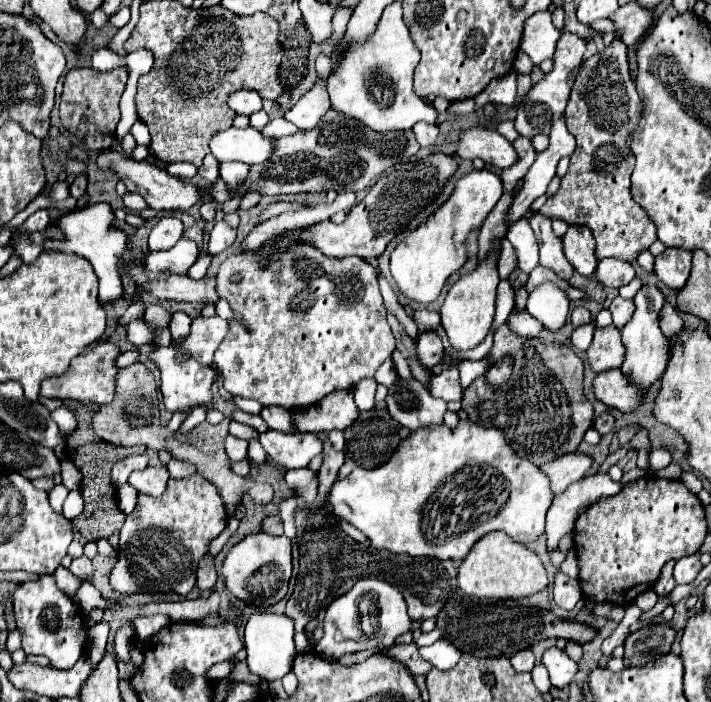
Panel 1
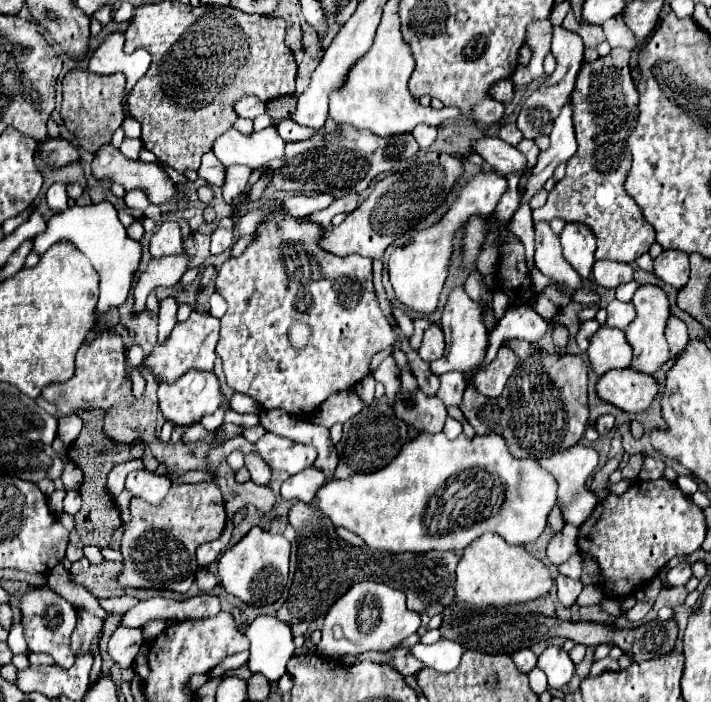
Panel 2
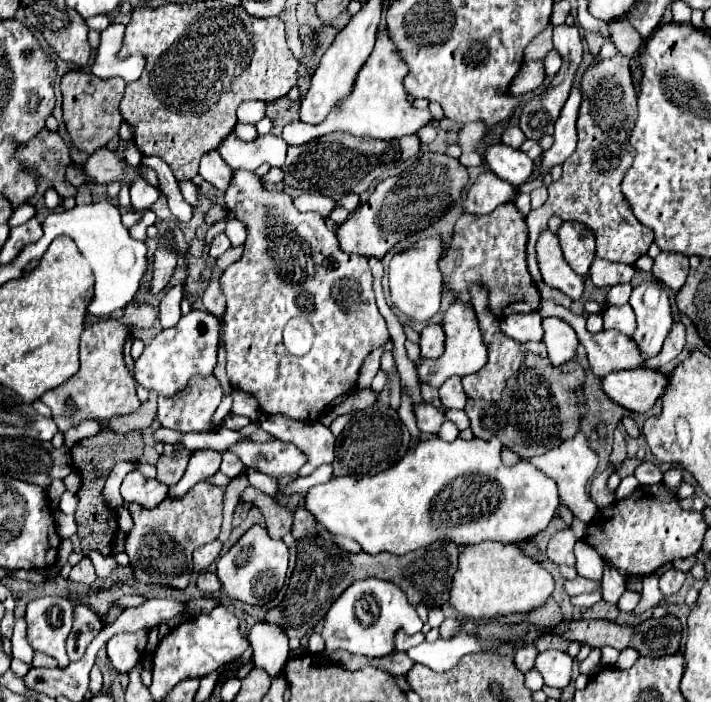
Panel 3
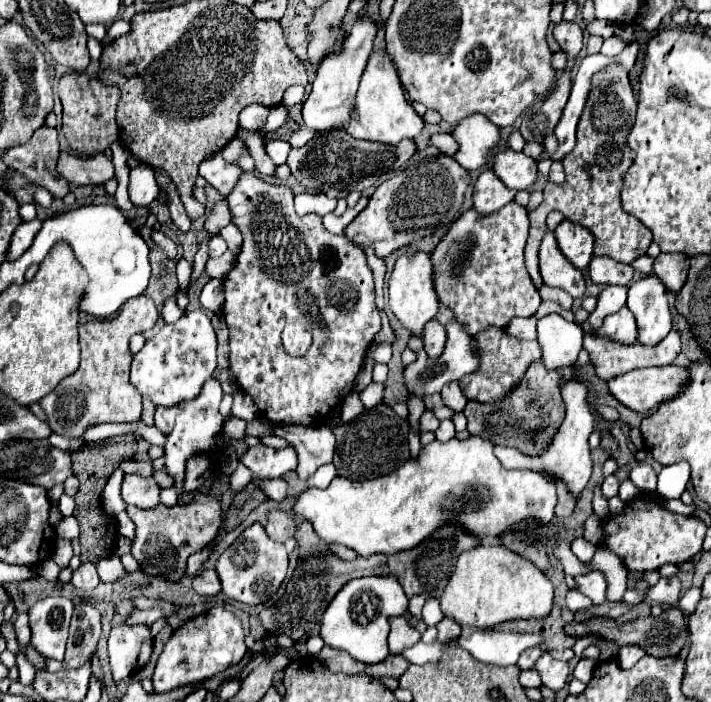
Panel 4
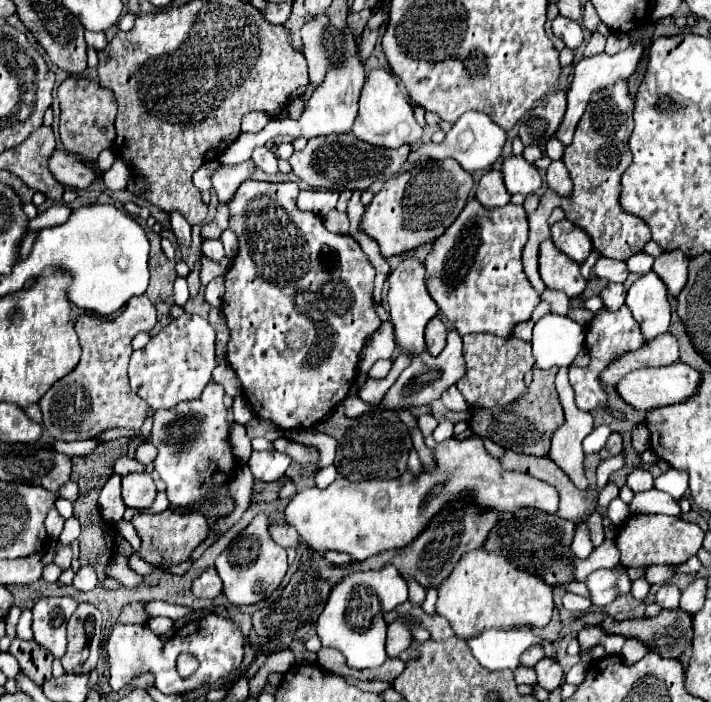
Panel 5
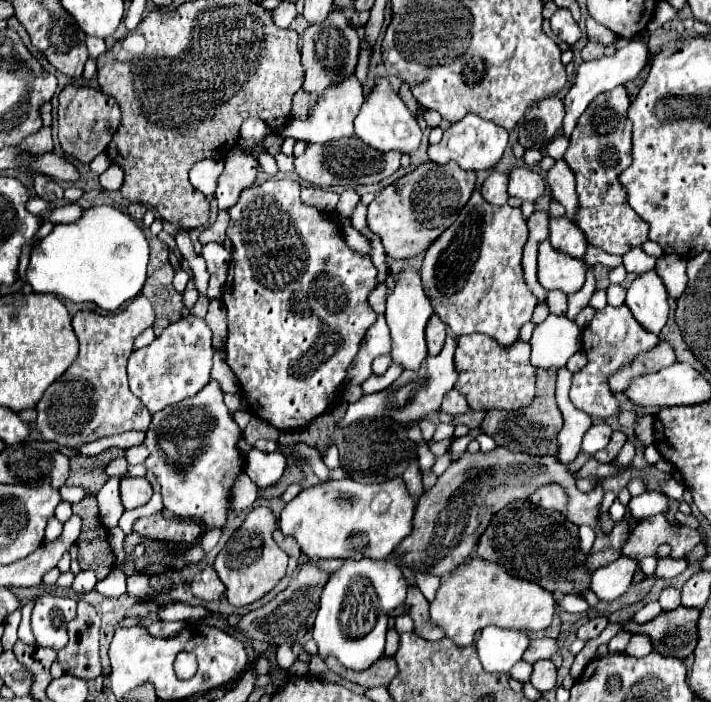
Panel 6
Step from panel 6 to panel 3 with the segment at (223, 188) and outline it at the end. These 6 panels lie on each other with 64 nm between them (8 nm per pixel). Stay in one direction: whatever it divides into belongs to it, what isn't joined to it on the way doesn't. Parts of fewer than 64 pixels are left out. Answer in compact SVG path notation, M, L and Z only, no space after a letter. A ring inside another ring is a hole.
M212 150L200 160L200 176L214 188L224 192L232 180L232 168L228 168L228 164L224 164L220 154Z

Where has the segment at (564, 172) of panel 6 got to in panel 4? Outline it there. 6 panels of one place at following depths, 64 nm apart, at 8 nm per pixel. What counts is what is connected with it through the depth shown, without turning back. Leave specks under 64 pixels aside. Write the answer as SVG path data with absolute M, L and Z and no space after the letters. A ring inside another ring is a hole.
M554 161L552 163L548 180L554 184L562 184L562 182L564 182L565 174L561 161Z

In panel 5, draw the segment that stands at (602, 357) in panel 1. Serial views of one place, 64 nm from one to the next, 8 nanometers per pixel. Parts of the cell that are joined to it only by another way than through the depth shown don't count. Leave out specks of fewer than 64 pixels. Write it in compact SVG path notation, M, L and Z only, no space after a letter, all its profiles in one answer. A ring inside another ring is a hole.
M662 334L656 340L640 346L638 350L626 352L624 356L618 356L608 364L608 368L602 372L602 382L616 386L628 372L636 368L646 366L668 366L678 360L678 340L674 334Z

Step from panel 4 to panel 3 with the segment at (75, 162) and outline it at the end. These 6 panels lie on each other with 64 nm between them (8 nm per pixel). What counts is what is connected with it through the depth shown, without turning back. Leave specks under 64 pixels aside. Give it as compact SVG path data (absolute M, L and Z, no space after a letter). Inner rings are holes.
M100 148L94 152L86 162L86 176L96 184L110 184L110 182L124 182L132 184L136 178L144 178L148 184L158 188L158 174L154 168L138 164L136 168L130 166L126 160L118 156L116 150Z

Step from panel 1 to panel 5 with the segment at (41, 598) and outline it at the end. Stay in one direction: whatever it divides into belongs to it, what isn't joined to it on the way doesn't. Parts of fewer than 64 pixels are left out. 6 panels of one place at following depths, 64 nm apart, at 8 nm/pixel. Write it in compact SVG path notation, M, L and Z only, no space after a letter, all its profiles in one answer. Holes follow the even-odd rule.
M42 598L32 608L34 640L54 658L62 658L66 652L66 622L76 606L74 598Z

